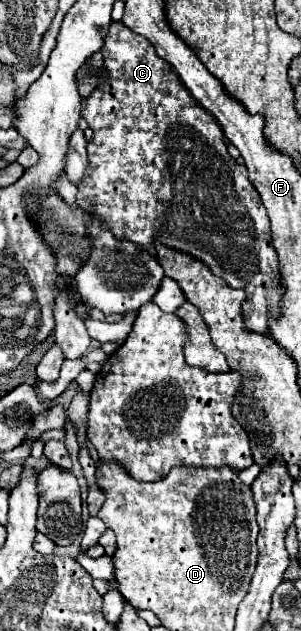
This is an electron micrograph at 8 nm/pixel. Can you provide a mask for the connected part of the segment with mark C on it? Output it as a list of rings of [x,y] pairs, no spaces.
[[[114,21],[110,25],[108,35],[106,35],[102,53],[104,53],[104,67],[108,69],[110,77],[108,77],[106,85],[96,87],[92,91],[92,95],[82,101],[82,117],[88,121],[88,127],[94,131],[94,137],[88,143],[90,163],[88,163],[84,181],[78,187],[76,203],[82,209],[88,209],[92,205],[96,209],[96,215],[100,215],[100,219],[106,221],[106,225],[110,227],[110,231],[116,237],[126,237],[126,239],[142,245],[148,251],[152,249],[154,243],[164,243],[176,251],[188,253],[200,261],[204,261],[212,269],[212,273],[222,277],[230,287],[246,291],[248,299],[244,303],[244,323],[250,331],[260,333],[260,335],[268,335],[268,321],[270,319],[276,321],[280,317],[280,299],[284,299],[284,291],[280,291],[280,275],[276,275],[276,249],[272,247],[268,215],[264,211],[264,205],[260,203],[260,195],[258,195],[256,187],[252,187],[252,183],[248,179],[248,169],[238,165],[236,159],[228,153],[228,147],[224,143],[224,133],[222,133],[222,127],[218,125],[218,121],[208,111],[204,111],[204,107],[200,107],[196,103],[196,99],[192,99],[190,91],[184,87],[184,83],[180,83],[180,77],[172,71],[172,65],[156,55],[154,47],[152,47],[152,43],[148,43],[148,39],[128,31],[128,27],[124,27],[122,21],[118,21],[118,23]]]

